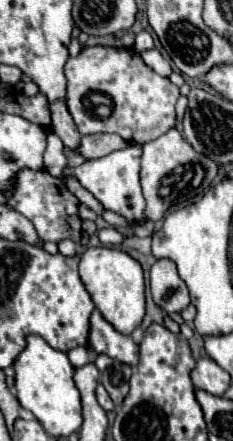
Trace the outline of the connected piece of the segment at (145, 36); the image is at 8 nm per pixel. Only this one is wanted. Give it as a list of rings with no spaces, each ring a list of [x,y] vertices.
[[[140,31],[136,35],[136,43],[134,43],[134,49],[136,51],[146,51],[146,49],[152,49],[152,35],[148,31]]]

